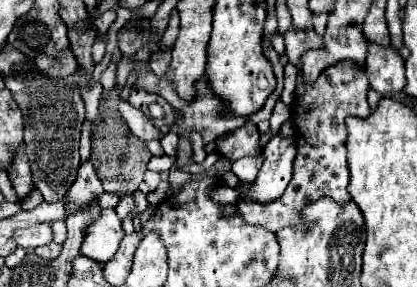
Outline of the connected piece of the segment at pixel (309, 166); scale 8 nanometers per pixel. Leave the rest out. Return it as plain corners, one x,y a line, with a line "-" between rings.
291,24
287,28
287,32
283,34
285,38
285,54
289,58
289,62
297,68
299,76
297,76
297,88
295,88
295,96
291,102
291,122
295,128
295,146
297,146
297,156
293,162
293,178
285,190
285,194
281,194
281,198
277,198
277,202
249,202
249,198
245,198
245,202
237,202
239,214
253,226
263,226
269,230
281,230
285,226
297,226
297,222
301,222
301,210
305,206
309,206
311,202
329,196
333,198
337,204
345,204
351,200
349,192
347,192
347,184
349,184
349,168
347,168
347,148
345,148
345,138
347,138
347,128
345,128
345,118
355,116
355,118
367,118
371,114
371,108
367,104
367,90
369,90
369,82
365,72
349,62
349,60
341,60
335,62
331,66
327,66
319,78
315,82
305,82
301,78
301,56
311,50
311,48
323,48
323,38
315,34
313,26
305,26
305,28
297,28
295,24

